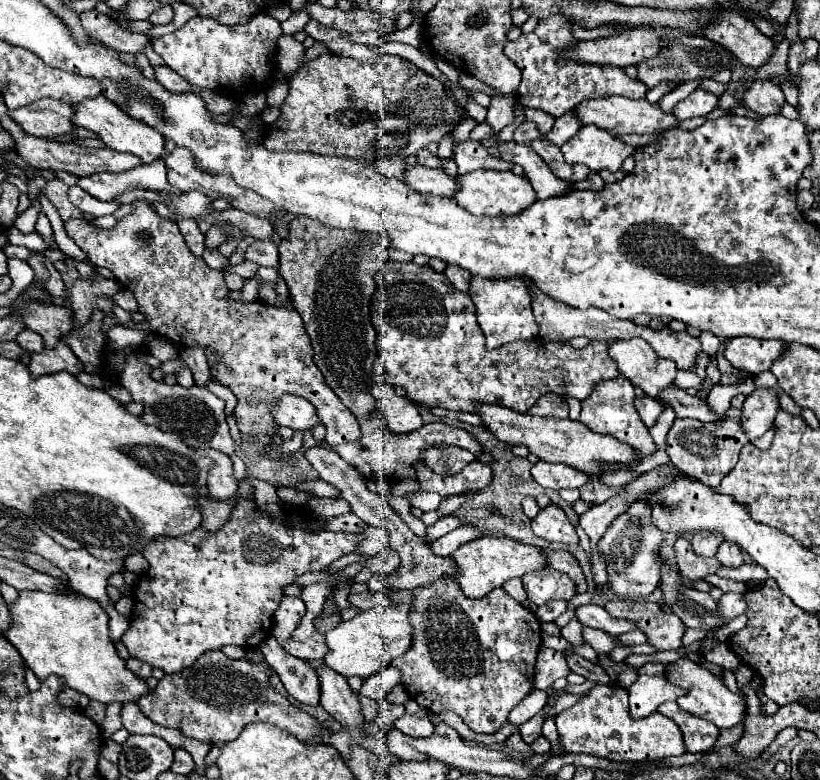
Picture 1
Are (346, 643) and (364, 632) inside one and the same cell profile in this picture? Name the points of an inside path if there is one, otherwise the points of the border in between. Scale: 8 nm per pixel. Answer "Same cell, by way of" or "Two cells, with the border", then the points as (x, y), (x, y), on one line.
Same cell, by way of (358, 645)

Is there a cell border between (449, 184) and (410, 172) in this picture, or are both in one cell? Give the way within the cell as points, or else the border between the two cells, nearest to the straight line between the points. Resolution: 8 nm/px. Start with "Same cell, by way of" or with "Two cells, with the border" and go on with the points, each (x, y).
Same cell, by way of (438, 178)

